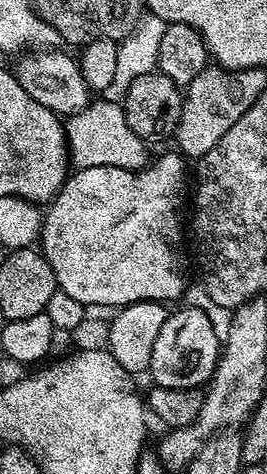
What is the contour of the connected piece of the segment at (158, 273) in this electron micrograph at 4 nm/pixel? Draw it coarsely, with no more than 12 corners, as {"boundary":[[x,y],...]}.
{"boundary":[[178,152],[76,168],[42,214],[58,292],[170,303]]}

